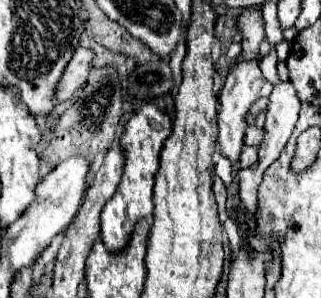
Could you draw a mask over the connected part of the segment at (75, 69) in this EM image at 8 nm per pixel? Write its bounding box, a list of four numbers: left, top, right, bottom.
[54,46,92,102]

